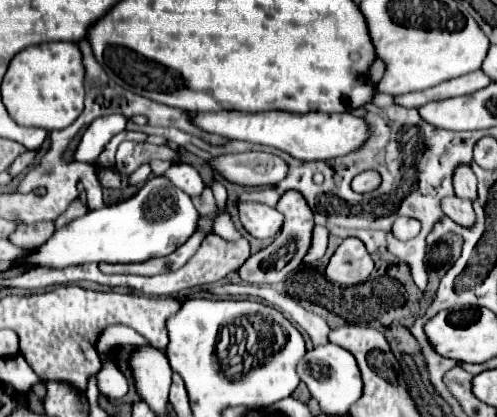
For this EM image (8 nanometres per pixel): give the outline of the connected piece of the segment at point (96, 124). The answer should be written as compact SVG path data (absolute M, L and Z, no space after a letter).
M113 113L113 115L103 115L99 119L95 119L87 131L83 133L80 143L74 153L73 160L95 163L97 155L103 151L105 143L117 135L119 131L123 131L127 125L127 117L121 113Z

